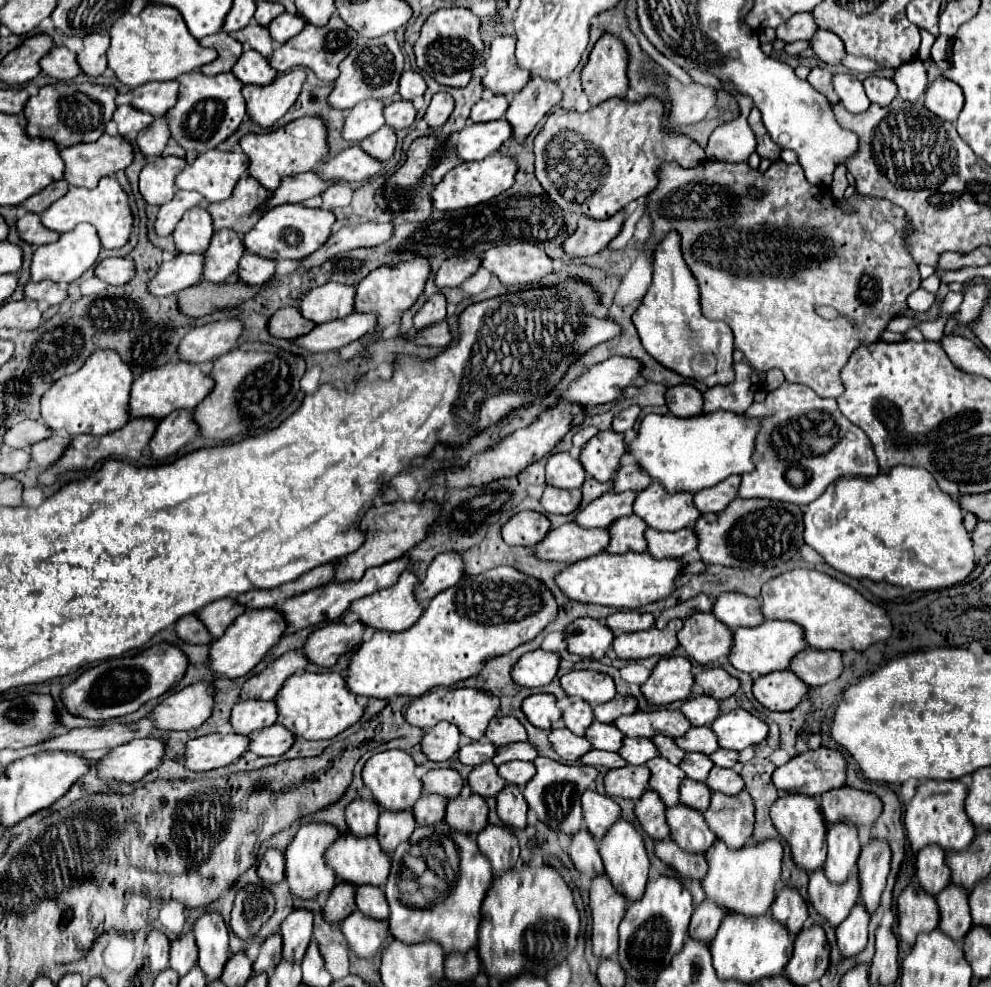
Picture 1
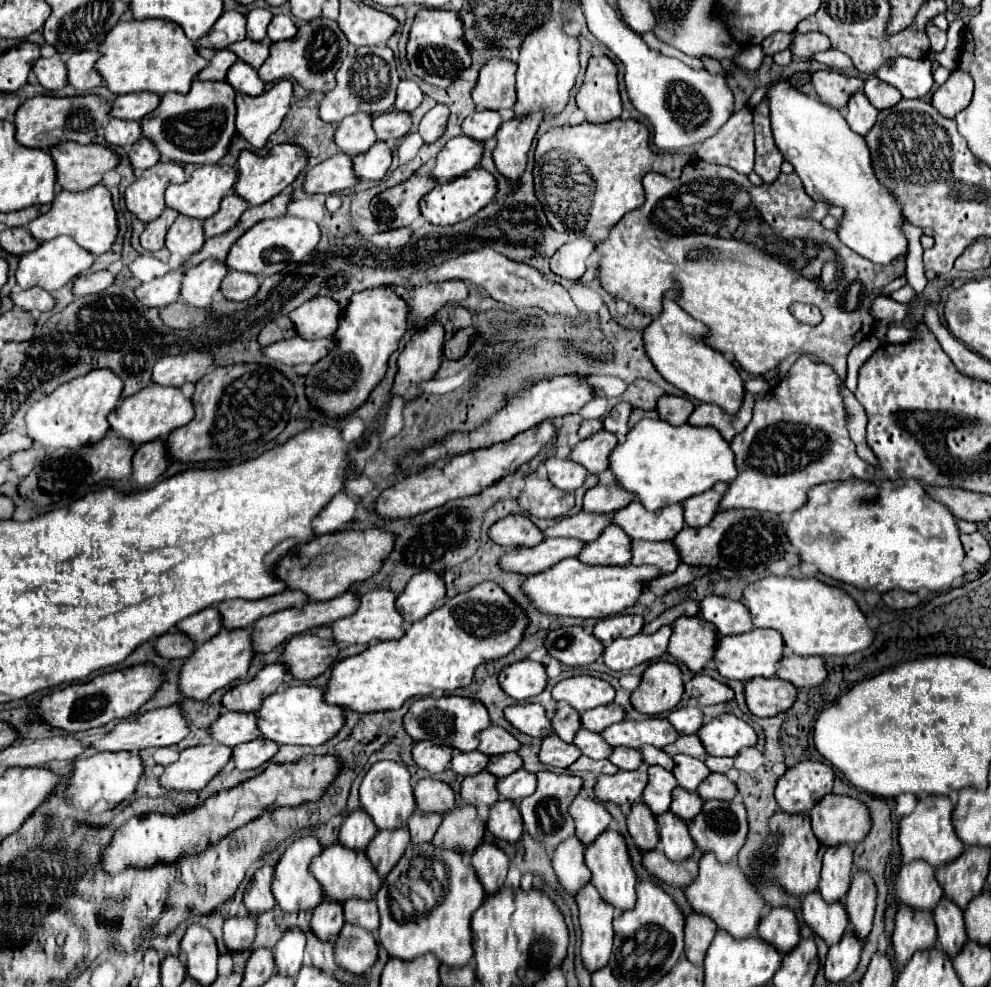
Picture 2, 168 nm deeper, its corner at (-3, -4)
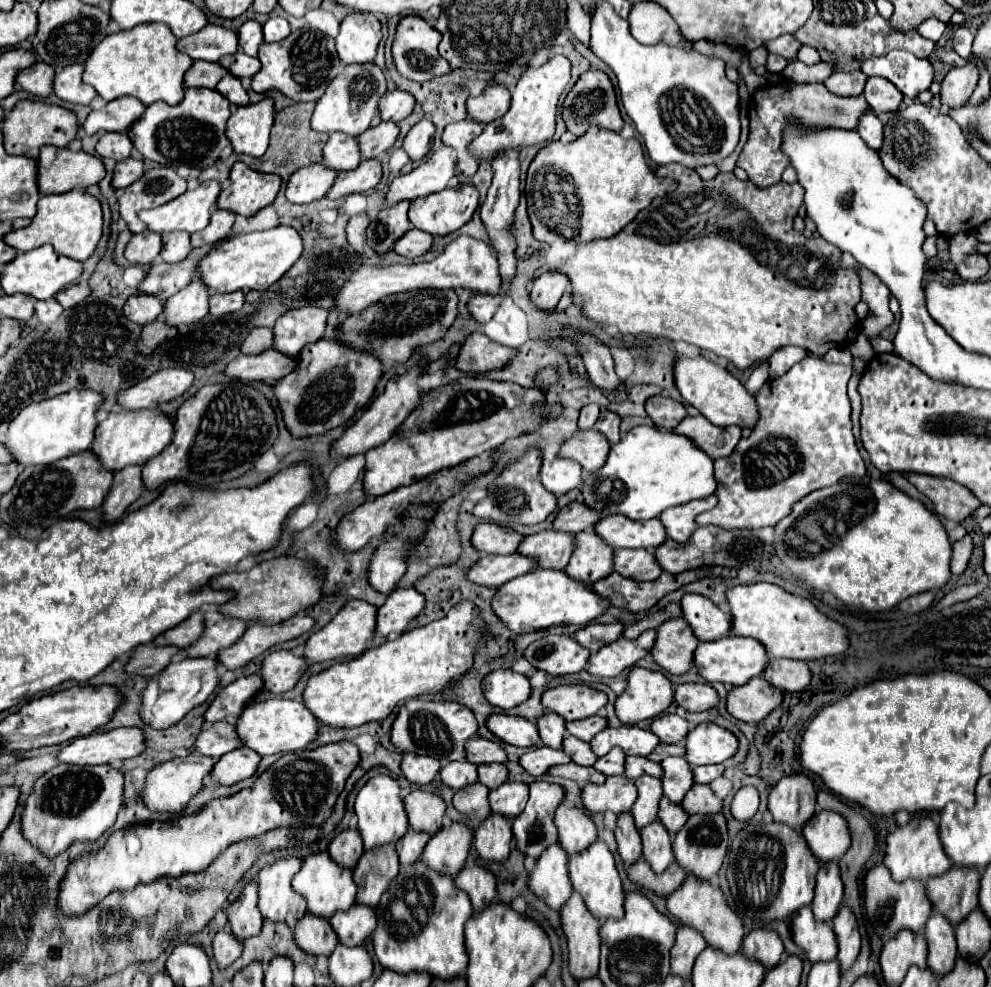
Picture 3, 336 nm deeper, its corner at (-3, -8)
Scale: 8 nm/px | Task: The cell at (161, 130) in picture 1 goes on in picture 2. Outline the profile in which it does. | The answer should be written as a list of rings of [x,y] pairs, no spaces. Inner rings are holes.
[[[140,137],[140,141],[136,141],[136,145],[132,145],[128,157],[130,157],[130,165],[132,165],[134,171],[150,169],[160,159],[160,155],[156,153],[156,147],[152,145],[152,141],[144,141],[144,137]]]

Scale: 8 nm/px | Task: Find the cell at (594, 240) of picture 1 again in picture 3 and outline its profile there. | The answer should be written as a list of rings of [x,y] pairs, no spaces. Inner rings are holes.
[[[544,271],[530,291],[532,301],[542,309],[552,309],[558,305],[560,297],[568,289],[568,277],[560,271]]]

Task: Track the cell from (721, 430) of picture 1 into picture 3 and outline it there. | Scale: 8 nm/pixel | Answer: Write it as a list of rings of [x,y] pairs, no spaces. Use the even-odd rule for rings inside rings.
[[[634,427],[626,437],[612,445],[604,467],[594,471],[578,497],[600,513],[622,513],[634,521],[658,517],[664,509],[704,499],[716,491],[714,459],[708,457],[692,439],[656,427]]]

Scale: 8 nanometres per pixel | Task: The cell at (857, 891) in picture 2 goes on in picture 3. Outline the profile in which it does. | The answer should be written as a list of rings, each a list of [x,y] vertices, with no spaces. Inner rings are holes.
[[[842,905],[840,911],[836,913],[836,917],[832,919],[832,923],[834,923],[834,933],[838,937],[838,947],[840,947],[838,961],[840,961],[842,969],[846,971],[848,967],[852,967],[852,963],[860,955],[862,937],[860,937],[860,929],[858,929],[858,919],[852,909]]]

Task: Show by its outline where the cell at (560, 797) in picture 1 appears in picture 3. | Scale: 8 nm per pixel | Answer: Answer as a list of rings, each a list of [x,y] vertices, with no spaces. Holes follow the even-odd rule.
[[[534,781],[534,783],[530,785],[528,805],[526,805],[526,809],[512,821],[512,833],[514,833],[516,847],[518,847],[524,855],[538,859],[540,853],[542,853],[548,845],[558,843],[556,825],[552,823],[552,817],[554,817],[554,811],[558,809],[558,805],[564,801],[564,795],[566,795],[564,787],[562,787],[562,785],[556,785],[556,783]]]

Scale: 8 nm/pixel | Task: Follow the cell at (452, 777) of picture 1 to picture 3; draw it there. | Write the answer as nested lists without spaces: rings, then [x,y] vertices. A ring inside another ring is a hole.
[[[412,791],[404,797],[410,827],[416,831],[436,833],[442,827],[442,817],[446,813],[446,803],[440,795],[428,791]]]

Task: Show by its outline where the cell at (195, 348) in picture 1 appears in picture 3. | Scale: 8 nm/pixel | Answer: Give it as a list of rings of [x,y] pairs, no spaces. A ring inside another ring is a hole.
[[[180,367],[160,369],[152,377],[122,391],[118,397],[118,403],[124,409],[158,407],[164,401],[184,395],[192,383],[194,383],[194,373],[188,369],[180,369]]]

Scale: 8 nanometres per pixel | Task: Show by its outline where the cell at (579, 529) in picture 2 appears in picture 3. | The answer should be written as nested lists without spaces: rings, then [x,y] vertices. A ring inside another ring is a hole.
[[[546,529],[524,537],[518,553],[536,557],[540,569],[564,569],[572,549],[576,549],[574,533],[556,533],[556,529]]]

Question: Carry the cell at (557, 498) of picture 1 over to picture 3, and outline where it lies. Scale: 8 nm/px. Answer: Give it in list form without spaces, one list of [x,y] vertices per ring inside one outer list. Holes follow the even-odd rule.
[[[532,447],[518,463],[506,467],[500,473],[500,477],[488,489],[490,495],[474,507],[474,515],[478,519],[490,519],[492,523],[498,523],[498,525],[500,523],[502,525],[512,525],[512,523],[534,525],[548,519],[552,513],[556,513],[558,499],[554,493],[544,489],[540,481],[540,465],[542,465],[542,455],[538,447]]]

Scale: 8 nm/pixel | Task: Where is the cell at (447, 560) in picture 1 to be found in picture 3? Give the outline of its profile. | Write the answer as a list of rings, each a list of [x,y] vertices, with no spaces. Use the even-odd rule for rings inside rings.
[[[414,587],[410,589],[396,589],[388,595],[388,601],[378,609],[378,635],[390,633],[404,633],[408,623],[418,617],[424,609],[424,595],[418,593]]]

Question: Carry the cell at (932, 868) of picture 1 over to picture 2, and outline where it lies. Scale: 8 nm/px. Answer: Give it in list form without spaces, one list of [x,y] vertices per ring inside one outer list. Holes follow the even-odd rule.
[[[922,861],[902,865],[894,879],[894,899],[914,909],[934,909],[942,899],[940,883],[934,879],[934,869]]]

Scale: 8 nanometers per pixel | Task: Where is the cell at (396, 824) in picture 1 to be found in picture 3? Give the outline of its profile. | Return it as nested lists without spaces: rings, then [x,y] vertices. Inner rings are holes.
[[[382,845],[372,853],[364,853],[354,869],[354,881],[358,885],[356,903],[378,905],[380,895],[388,883],[398,875],[398,857],[394,845]]]

